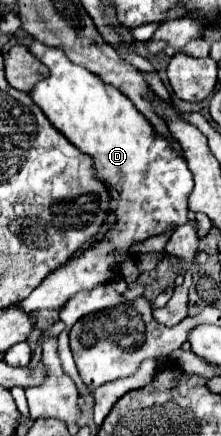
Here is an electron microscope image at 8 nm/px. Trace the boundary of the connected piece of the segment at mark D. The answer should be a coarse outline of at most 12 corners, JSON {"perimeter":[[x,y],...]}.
{"perimeter":[[32,41],[30,95],[92,159],[116,227],[24,311],[118,277],[132,245],[190,223],[186,159],[116,87]]}

